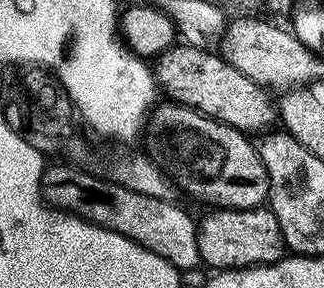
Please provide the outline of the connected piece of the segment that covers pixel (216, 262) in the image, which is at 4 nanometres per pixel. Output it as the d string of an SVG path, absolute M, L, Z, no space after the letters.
M256 206L255 208L247 208L246 210L231 210L228 208L213 208L208 211L210 214L205 219L200 219L197 228L197 239L199 240L199 256L202 263L207 267L210 266L210 271L220 272L222 270L245 270L249 266L270 266L273 262L279 262L286 257L287 247L283 240L283 232L279 232L279 220L275 220L275 212L265 206Z

